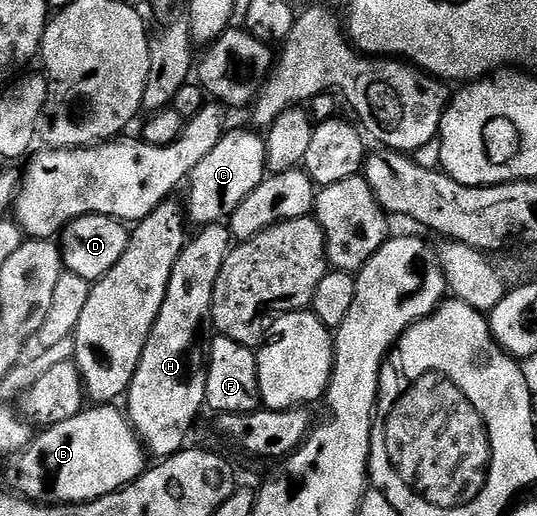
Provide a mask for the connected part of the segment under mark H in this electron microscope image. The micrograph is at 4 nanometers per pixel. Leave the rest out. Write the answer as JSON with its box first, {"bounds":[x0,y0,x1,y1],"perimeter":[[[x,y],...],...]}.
{"bounds":[127,223,235,457],"perimeter":[[[208,223],[198,231],[201,232],[194,239],[192,236],[186,242],[184,249],[179,253],[179,261],[175,261],[175,269],[171,269],[171,281],[167,285],[167,297],[163,297],[163,309],[159,309],[159,317],[143,349],[139,369],[135,369],[133,384],[127,392],[127,418],[133,424],[150,456],[168,457],[182,450],[186,446],[185,438],[189,435],[189,422],[205,407],[207,347],[204,342],[201,344],[201,330],[204,329],[205,323],[207,327],[210,322],[215,281],[219,277],[219,269],[223,269],[223,261],[227,261],[235,240],[225,223]]]}

